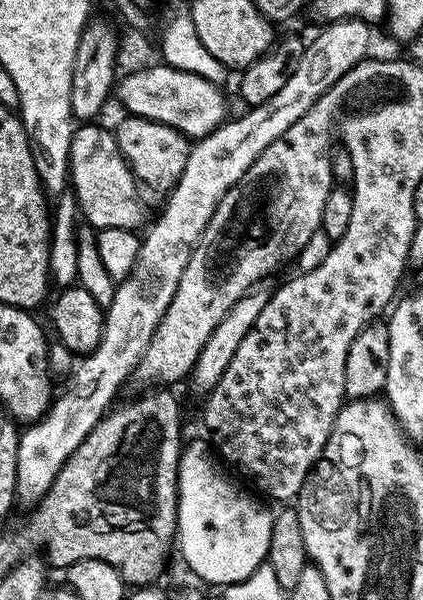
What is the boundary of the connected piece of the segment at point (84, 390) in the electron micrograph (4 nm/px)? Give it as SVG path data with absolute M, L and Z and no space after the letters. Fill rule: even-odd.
M337 19L335 23L325 24L321 29L323 31L311 43L307 42L303 46L302 56L292 77L288 77L284 89L280 89L276 97L264 101L258 107L250 107L247 115L242 115L239 119L232 120L231 118L223 122L222 126L214 130L211 135L206 135L191 146L188 165L184 165L184 173L165 196L165 199L167 198L166 208L163 209L162 216L147 229L146 235L141 236L142 244L138 250L138 260L135 261L134 268L128 273L128 277L121 280L114 288L110 306L104 311L102 336L96 349L79 362L82 364L75 369L74 380L71 381L70 388L63 395L61 392L51 402L50 410L41 419L29 424L25 428L26 431L23 430L19 434L16 453L16 499L21 506L23 503L26 509L33 508L46 496L52 481L56 479L56 473L60 473L68 457L81 445L84 437L92 433L95 425L102 420L107 411L111 410L112 404L119 398L117 395L122 382L133 376L144 349L148 349L148 341L152 341L152 333L156 333L168 305L172 305L176 285L180 285L180 277L188 265L190 254L194 252L198 238L202 236L202 230L208 225L224 193L228 193L228 189L232 189L232 185L236 185L236 181L240 181L240 177L248 173L252 161L256 161L256 157L264 153L264 149L268 149L268 145L272 145L272 141L276 141L276 137L280 137L284 129L288 129L288 125L292 125L300 116L308 113L308 109L312 109L315 101L325 91L332 89L332 85L336 85L336 81L340 81L340 77L344 77L348 69L352 69L371 54L370 31L372 27L364 20Z

